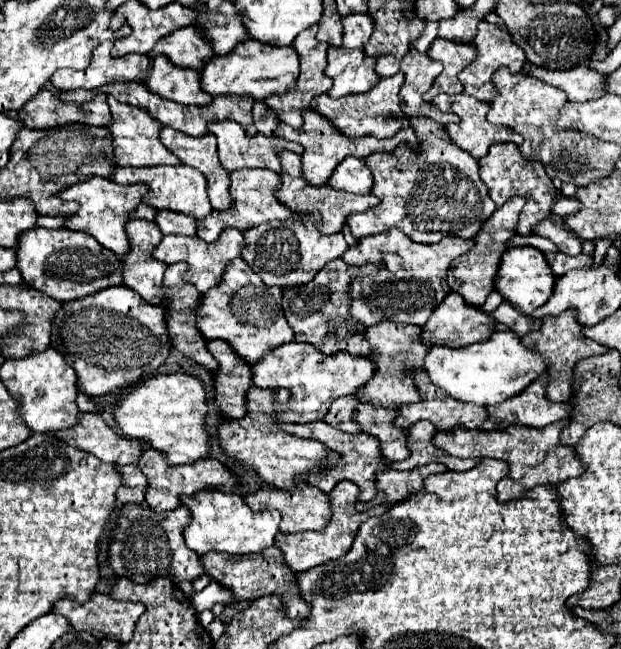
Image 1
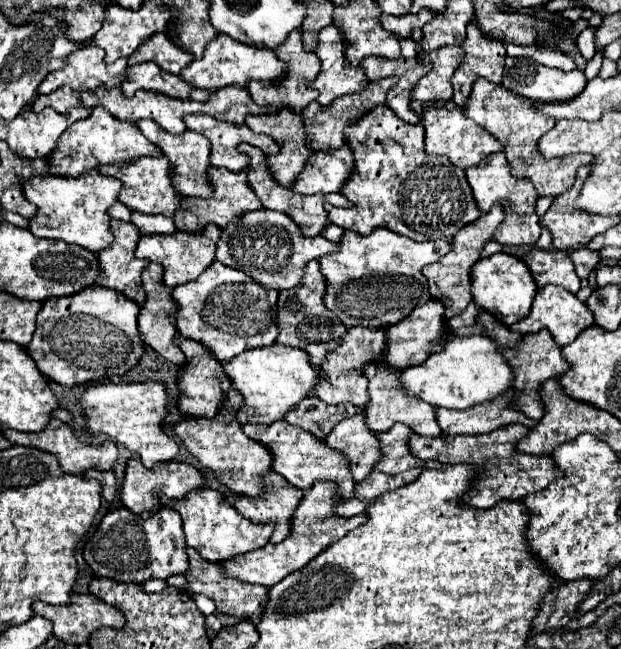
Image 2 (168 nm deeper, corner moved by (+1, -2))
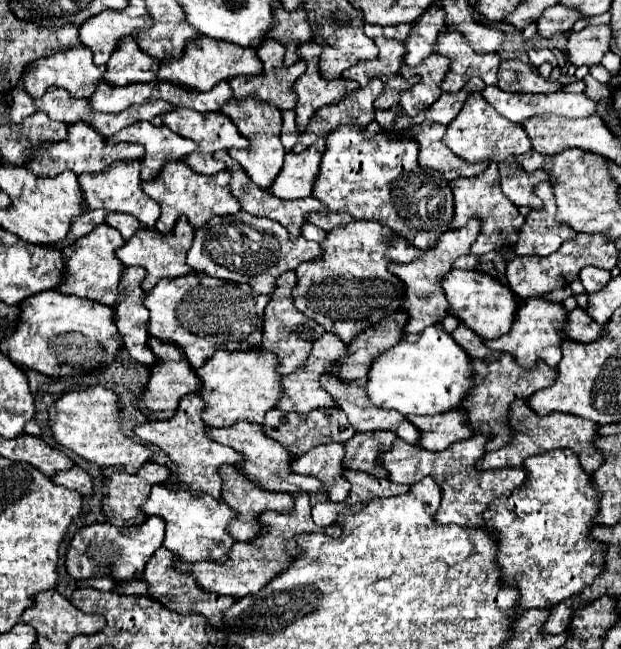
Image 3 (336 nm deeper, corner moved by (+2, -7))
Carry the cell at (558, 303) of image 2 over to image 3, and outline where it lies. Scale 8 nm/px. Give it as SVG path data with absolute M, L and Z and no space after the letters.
M543 297L525 299L525 303L517 311L517 321L513 323L513 329L505 337L485 341L485 345L489 349L511 353L525 367L533 367L535 361L539 361L539 359L545 361L549 367L555 367L559 363L559 359L561 359L561 343L565 341L563 329L569 323L567 313L569 311L563 307L563 303L547 301Z

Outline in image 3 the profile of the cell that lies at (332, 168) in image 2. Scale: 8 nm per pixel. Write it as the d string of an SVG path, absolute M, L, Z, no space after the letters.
M315 141L309 149L305 149L305 153L287 153L285 165L269 191L279 199L301 199L313 195L323 153L325 141Z

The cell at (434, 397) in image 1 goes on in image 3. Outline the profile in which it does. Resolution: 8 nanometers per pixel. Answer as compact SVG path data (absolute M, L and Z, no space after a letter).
M325 375L321 377L321 385L325 385L325 389L333 395L333 399L337 401L337 407L341 407L347 417L349 417L349 423L353 425L353 429L357 433L365 433L365 431L379 431L379 429L389 429L389 431L395 431L397 437L401 437L403 441L409 441L413 445L419 443L421 439L421 429L415 427L405 415L397 413L395 409L383 409L383 407L377 407L365 393L365 389L357 383L345 383L341 379L337 379L335 375Z

